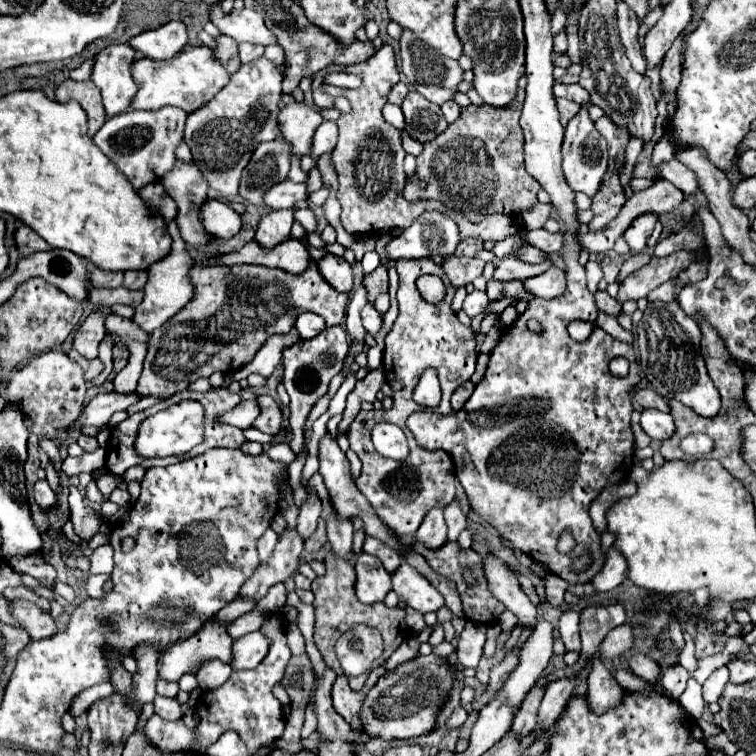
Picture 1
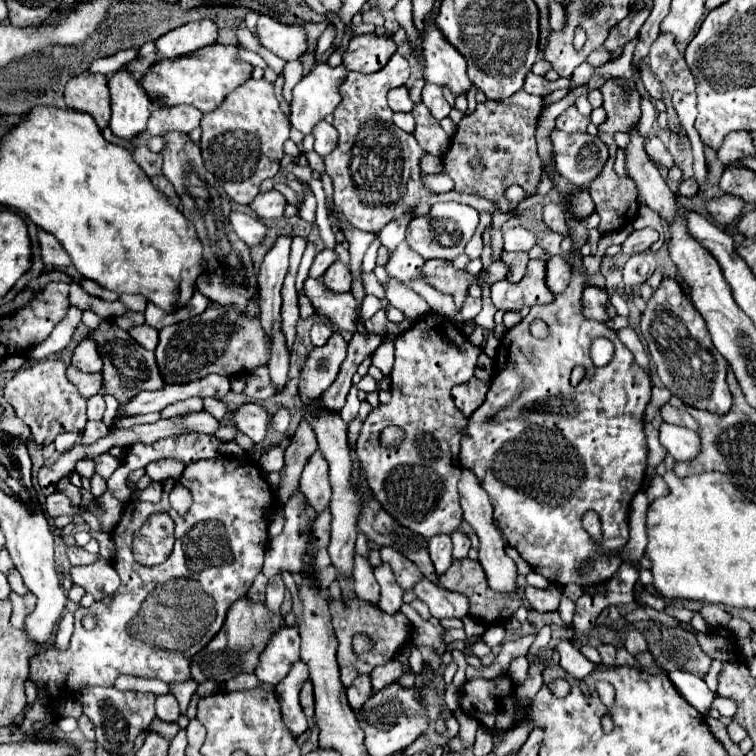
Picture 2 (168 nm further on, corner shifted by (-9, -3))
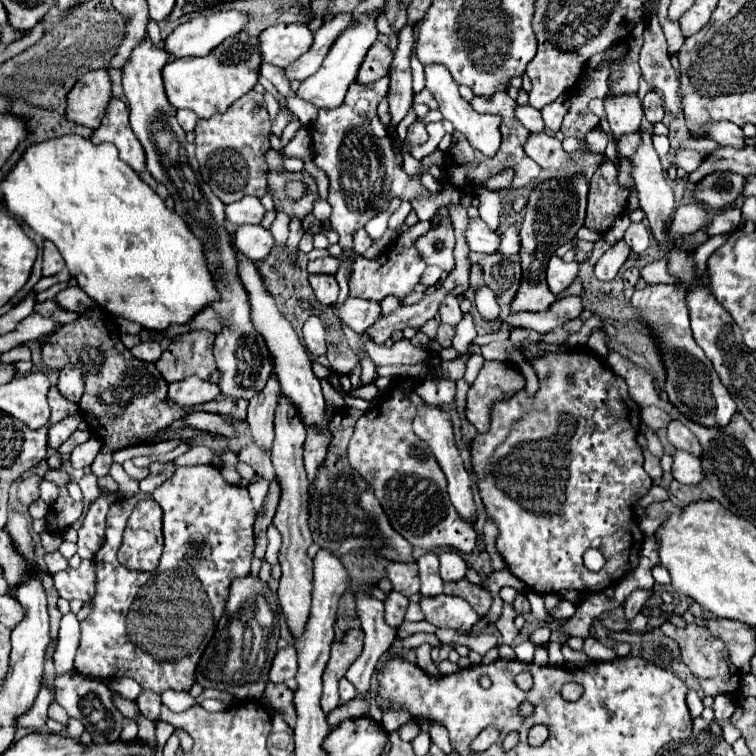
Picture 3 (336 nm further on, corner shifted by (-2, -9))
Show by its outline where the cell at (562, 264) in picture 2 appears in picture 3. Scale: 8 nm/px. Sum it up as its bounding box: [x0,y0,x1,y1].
[547,256,579,294]

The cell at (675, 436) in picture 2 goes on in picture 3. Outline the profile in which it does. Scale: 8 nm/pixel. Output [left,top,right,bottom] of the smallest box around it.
[671,448,703,484]

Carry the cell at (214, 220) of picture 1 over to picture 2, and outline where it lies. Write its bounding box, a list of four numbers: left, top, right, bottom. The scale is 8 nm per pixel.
[230,212,266,246]

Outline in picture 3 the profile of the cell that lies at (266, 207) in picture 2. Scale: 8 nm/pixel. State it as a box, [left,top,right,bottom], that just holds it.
[225,196,265,226]

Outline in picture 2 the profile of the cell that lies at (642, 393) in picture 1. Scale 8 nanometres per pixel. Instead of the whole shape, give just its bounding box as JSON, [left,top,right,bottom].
[660,404,698,430]

